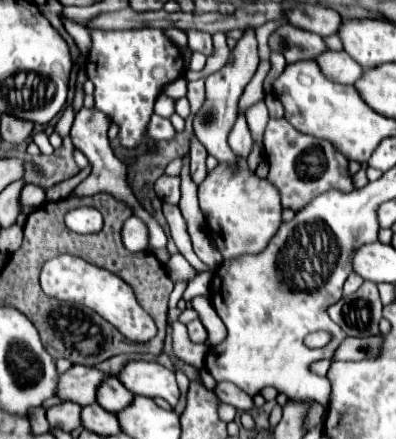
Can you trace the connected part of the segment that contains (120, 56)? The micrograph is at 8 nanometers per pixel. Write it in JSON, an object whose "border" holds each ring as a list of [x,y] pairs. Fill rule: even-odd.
{"border":[[[162,29],[92,31],[92,49],[86,57],[86,73],[94,83],[96,109],[104,111],[120,127],[120,141],[132,149],[146,137],[146,125],[162,87],[184,75],[184,61],[178,47],[166,39]]]}

